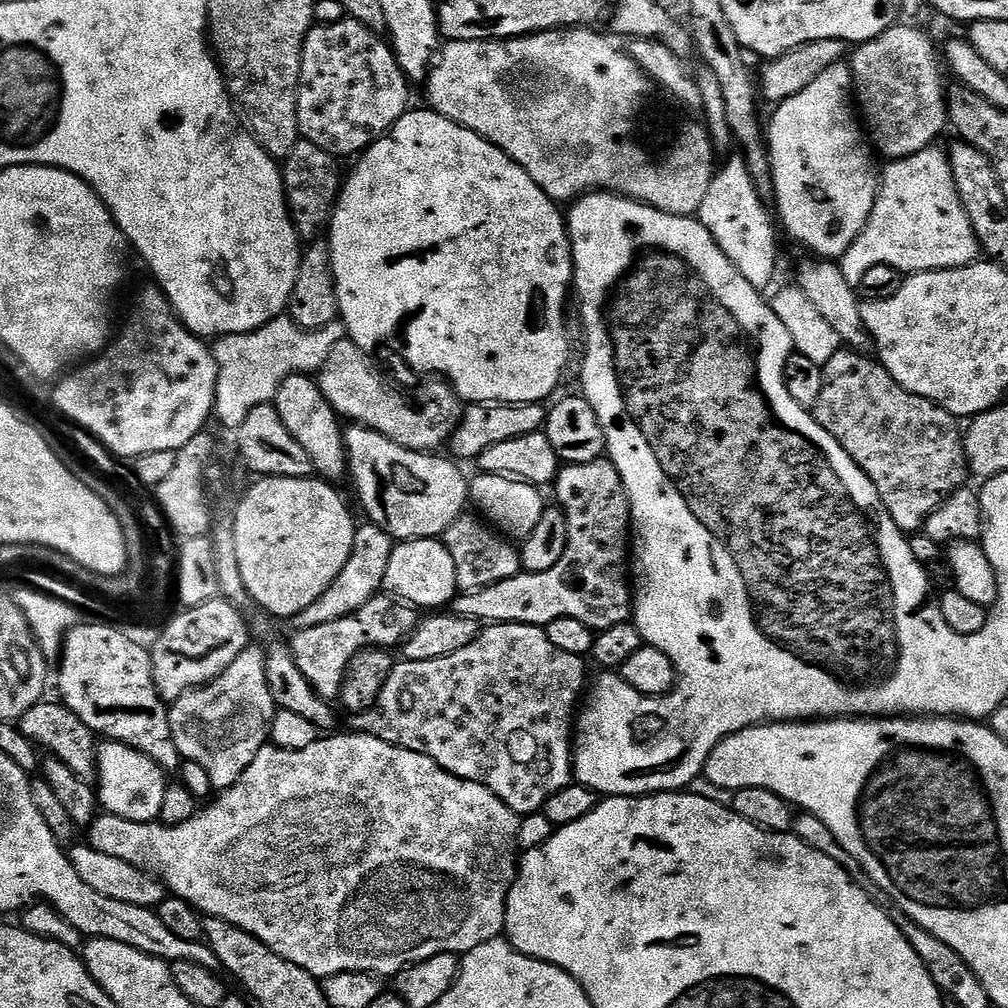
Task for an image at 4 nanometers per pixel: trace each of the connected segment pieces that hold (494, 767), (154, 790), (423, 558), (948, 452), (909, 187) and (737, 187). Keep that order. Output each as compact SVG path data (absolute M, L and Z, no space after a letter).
M494 624L485 627L477 634L474 642L470 642L470 646L462 646L462 650L454 650L454 654L446 654L446 658L430 658L426 662L401 659L393 663L390 678L386 678L386 686L382 686L382 694L378 694L378 702L374 702L370 710L355 713L351 717L350 728L353 732L382 738L382 742L390 742L399 748L426 754L426 758L438 762L438 766L442 766L450 774L486 786L486 790L493 792L499 800L506 802L506 806L510 806L512 812L523 818L532 813L539 813L551 796L573 783L574 721L578 716L578 705L586 692L584 663L586 663L585 657L566 654L566 650L558 650L558 646L550 642L547 631L543 627L534 624Z
M116 740L101 743L96 749L96 775L98 804L107 815L134 822L155 821L159 817L162 810L162 794L166 787L166 772L146 754Z
M443 539L405 540L397 543L390 554L390 566L386 566L384 588L395 599L412 605L417 610L440 610L440 607L451 605L458 595L456 575L454 574L454 558L450 558L450 550L446 550Z
M841 348L822 366L822 393L812 412L816 417L816 421L839 442L846 450L848 457L870 478L870 482L878 490L878 494L882 498L882 502L886 506L890 518L898 525L900 531L905 534L916 534L923 529L928 515L930 515L951 492L957 492L958 489L965 487L967 480L964 479L969 479L968 459L966 458L966 450L964 449L964 433L961 425L956 425L959 424L957 417L951 416L944 407L938 406L932 400L924 399L921 396L906 391L884 368L883 364L873 357L870 357L870 359L864 355L866 354L855 349Z
M927 148L913 156L893 160L880 176L874 210L858 238L839 257L846 282L859 286L870 266L889 264L905 274L937 272L943 268L965 268L981 255L982 249L960 201L952 179L947 151Z
M736 158L722 164L716 175L712 177L710 190L706 190L706 198L702 198L702 206L698 213L700 225L712 235L722 254L726 254L726 258L735 266L738 274L742 274L742 278L746 278L746 282L750 282L750 286L754 286L757 290L770 287L772 279L776 276L776 234L772 230L774 222L768 218L764 208L766 208L765 201L760 199L758 190L750 178L748 164L742 158Z

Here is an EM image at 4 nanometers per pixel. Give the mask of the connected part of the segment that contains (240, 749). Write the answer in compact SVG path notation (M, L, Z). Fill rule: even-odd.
M249 646L218 674L218 678L191 688L171 701L168 721L174 746L184 760L198 762L198 766L210 774L213 789L234 786L246 766L254 762L258 750L269 743L268 731L278 709L266 682L264 657L261 649L259 652L255 646Z

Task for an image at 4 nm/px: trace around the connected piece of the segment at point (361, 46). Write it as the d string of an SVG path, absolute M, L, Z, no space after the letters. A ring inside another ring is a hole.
M346 18L337 24L316 24L308 32L302 50L300 85L296 87L296 113L300 135L314 142L331 156L355 157L369 148L392 129L392 125L409 111L408 87L410 81L398 66L396 56L387 43L379 40L377 33L365 24Z

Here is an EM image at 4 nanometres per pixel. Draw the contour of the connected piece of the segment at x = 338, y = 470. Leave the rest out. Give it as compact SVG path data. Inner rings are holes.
M291 375L277 387L274 399L278 414L290 430L294 442L306 450L315 475L329 482L336 482L340 475L346 472L346 453L341 417L330 406L330 402L322 394L319 383L311 375Z

